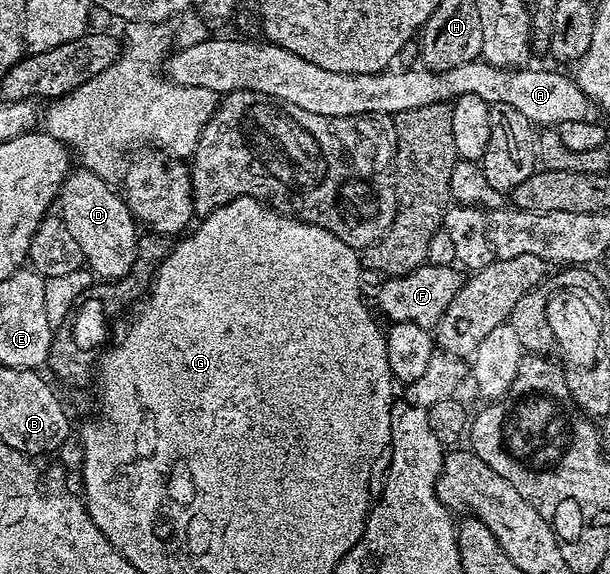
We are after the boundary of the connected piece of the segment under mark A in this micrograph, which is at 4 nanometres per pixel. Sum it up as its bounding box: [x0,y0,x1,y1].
[361,58,590,126]

